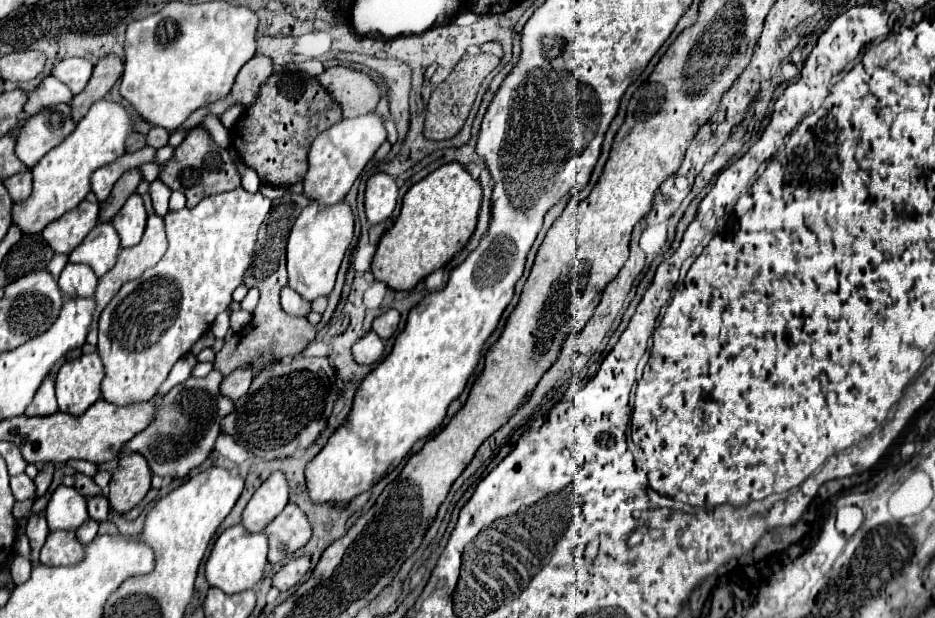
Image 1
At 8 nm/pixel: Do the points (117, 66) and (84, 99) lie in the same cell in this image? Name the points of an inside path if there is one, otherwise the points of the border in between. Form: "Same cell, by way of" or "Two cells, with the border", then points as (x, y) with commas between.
Same cell, by way of (103, 84)

